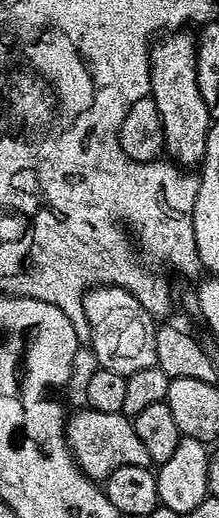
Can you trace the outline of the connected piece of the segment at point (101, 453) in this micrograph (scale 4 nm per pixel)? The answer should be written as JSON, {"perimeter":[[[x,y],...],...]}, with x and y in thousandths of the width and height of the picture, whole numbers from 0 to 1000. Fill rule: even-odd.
{"perimeter":[[[393,784],[379,795],[324,801],[301,815],[301,855],[320,859],[320,873],[352,888],[374,913],[434,931],[479,929],[511,907],[589,896],[680,898],[676,869],[658,869],[658,853],[621,846],[598,805],[553,795],[443,795]]]}

